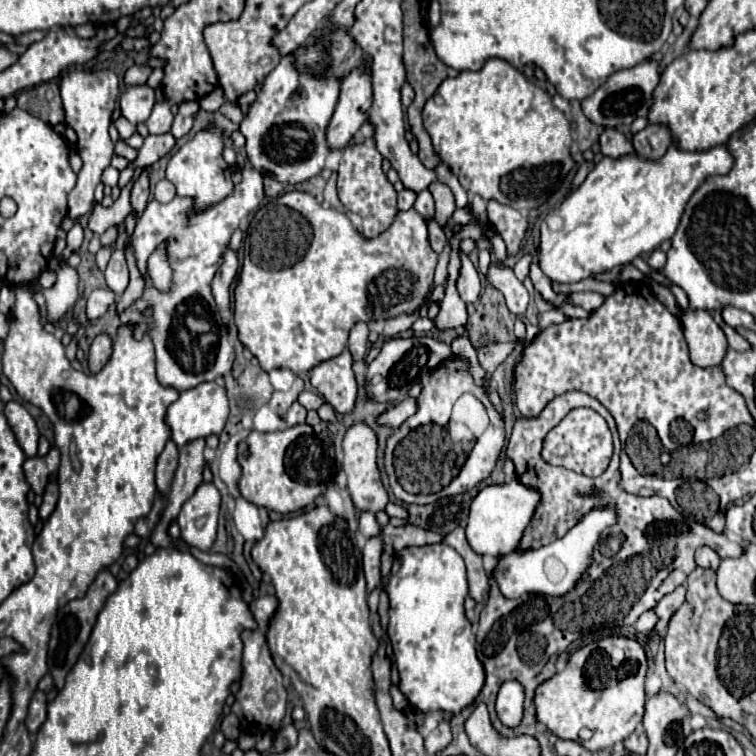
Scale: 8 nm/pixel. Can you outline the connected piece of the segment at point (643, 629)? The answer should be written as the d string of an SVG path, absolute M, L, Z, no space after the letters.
M647 611L647 613L643 613L643 615L637 619L637 623L635 623L635 633L637 633L637 635L647 633L647 631L651 631L651 629L655 627L655 623L657 623L655 611Z

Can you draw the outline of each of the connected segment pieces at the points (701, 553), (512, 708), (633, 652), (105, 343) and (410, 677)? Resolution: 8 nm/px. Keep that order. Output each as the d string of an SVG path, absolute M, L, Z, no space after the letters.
M699 547L695 551L695 563L703 569L717 569L721 557L711 547Z
M507 681L501 685L495 709L499 719L507 727L517 727L523 717L523 687L517 681Z
M607 637L599 643L589 643L569 657L567 667L561 673L537 687L533 701L537 721L559 739L571 741L579 741L579 731L587 727L593 731L593 737L585 741L583 747L591 753L609 749L617 741L625 741L641 723L645 675L647 657L637 641L627 637Z
M109 335L95 337L95 341L91 345L91 351L89 351L89 359L87 359L91 373L99 373L107 365L111 353L113 353L113 341L111 341L111 337Z
M433 543L423 547L405 547L397 553L401 557L401 567L397 573L381 579L379 589L389 597L389 639L395 655L395 665L399 671L399 691L407 697L421 713L449 711L453 715L461 713L465 707L473 705L477 695L485 685L485 667L477 657L477 641L473 627L465 617L465 597L469 595L469 581L465 577L465 561L455 549L445 543Z

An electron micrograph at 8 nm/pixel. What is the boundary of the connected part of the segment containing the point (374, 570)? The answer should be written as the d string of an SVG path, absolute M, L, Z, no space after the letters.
M371 537L367 541L367 545L363 547L363 571L365 571L365 579L367 579L367 591L371 593L379 579L379 565L381 565L381 551L383 551L383 541L381 537Z

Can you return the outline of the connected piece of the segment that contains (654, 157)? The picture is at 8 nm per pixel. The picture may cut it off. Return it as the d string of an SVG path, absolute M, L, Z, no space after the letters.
M647 125L643 131L633 135L633 147L645 161L659 161L671 145L669 129L663 125Z

